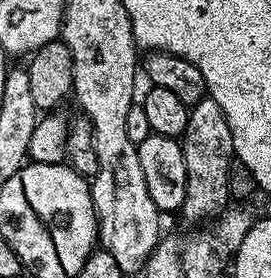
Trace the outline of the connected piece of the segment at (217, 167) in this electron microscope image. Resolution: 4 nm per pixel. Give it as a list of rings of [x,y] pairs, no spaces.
[[[206,96],[190,106],[181,144],[185,155],[185,197],[181,215],[187,221],[195,221],[191,223],[203,223],[218,217],[228,204],[229,167],[233,160],[231,128],[225,113],[211,97]]]

